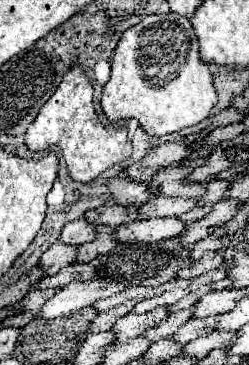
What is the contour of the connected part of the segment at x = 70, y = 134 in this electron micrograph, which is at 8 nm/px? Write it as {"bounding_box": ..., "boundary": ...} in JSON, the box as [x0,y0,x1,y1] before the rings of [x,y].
{"bounding_box":[25,67,131,183],"boundary":[[[73,67],[57,87],[51,99],[43,105],[37,119],[29,125],[25,135],[25,145],[31,151],[53,149],[63,155],[69,177],[79,183],[91,183],[101,177],[109,167],[125,161],[131,155],[131,145],[127,141],[127,129],[115,129],[101,125],[93,109],[93,87],[81,67]]]}

